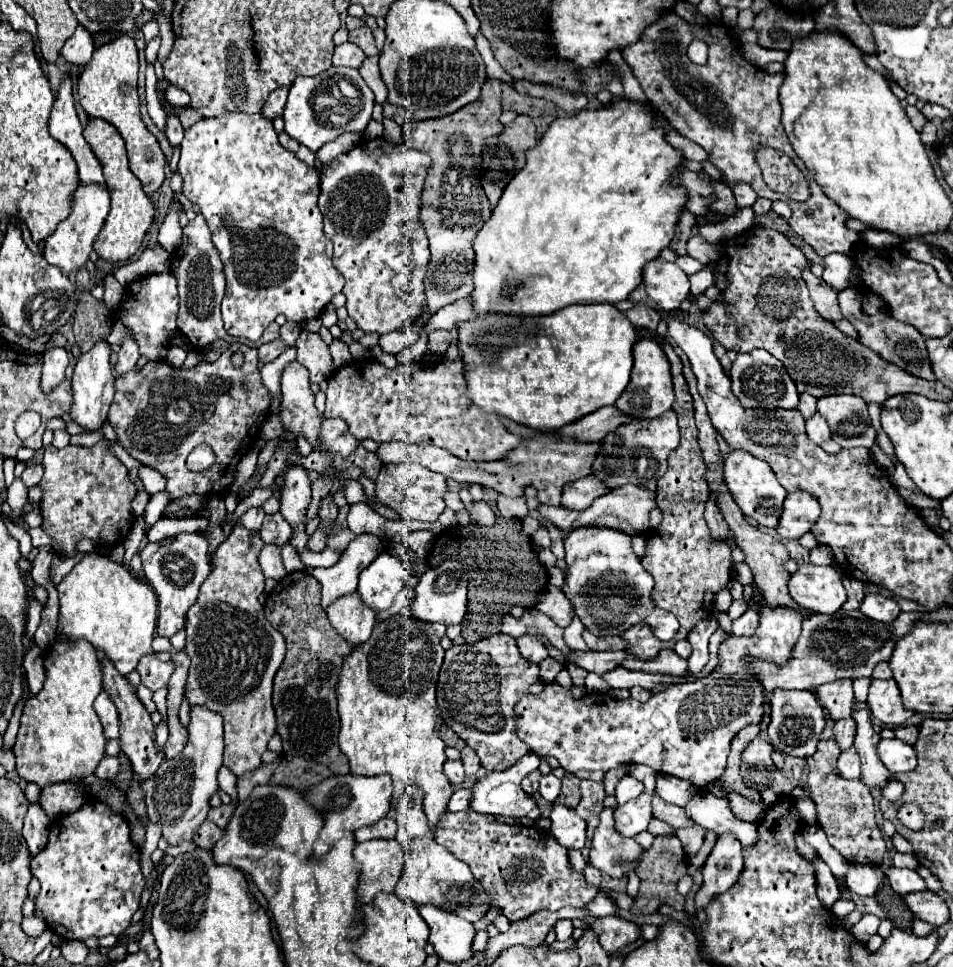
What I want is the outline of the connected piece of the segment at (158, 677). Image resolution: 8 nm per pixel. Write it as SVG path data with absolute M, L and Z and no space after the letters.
M144 656L138 662L136 670L140 672L144 686L148 686L150 690L158 690L158 688L168 684L168 680L172 676L172 670L174 670L174 664L172 662L164 664L164 662L156 660L154 656Z

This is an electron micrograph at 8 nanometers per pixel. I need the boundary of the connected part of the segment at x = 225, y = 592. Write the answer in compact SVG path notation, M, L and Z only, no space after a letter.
M250 508L250 510L240 518L242 522L238 522L238 524L234 526L234 530L232 530L232 534L228 536L228 540L226 540L224 544L220 544L220 548L216 550L216 554L214 554L214 570L212 570L212 574L206 578L206 582L202 584L200 596L198 596L198 600L192 604L192 608L188 610L188 620L186 620L186 632L188 632L188 638L186 638L186 652L188 652L188 656L192 658L192 666L190 666L190 674L188 674L188 682L186 682L186 698L188 698L190 706L196 706L196 704L208 706L210 710L220 712L220 714L224 716L224 730L226 730L226 734L224 734L224 740L226 740L226 748L224 748L224 766L230 768L236 776L242 776L244 772L256 770L256 768L260 766L260 762L262 762L260 756L266 752L268 740L276 734L276 718L274 718L274 708L272 708L272 680L274 680L276 670L282 666L282 660L284 660L284 654L286 654L286 644L284 644L282 634L278 634L278 630L272 630L270 622L268 622L266 616L264 616L262 604L258 602L258 596L264 592L264 574L260 574L260 564L258 564L258 554L260 554L260 550L262 550L262 546L264 546L264 542L262 542L262 538L260 538L260 522L262 522L264 518L260 518L260 514L256 514L254 510L260 510L260 514L264 514L262 508Z

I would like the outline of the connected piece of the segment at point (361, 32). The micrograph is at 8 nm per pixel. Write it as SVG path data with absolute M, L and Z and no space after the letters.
M362 26L362 28L352 30L352 32L350 32L348 42L356 44L358 48L362 48L362 52L364 52L366 56L376 56L376 54L378 54L378 50L376 50L376 46L374 46L374 36L372 36L372 30L370 30L368 26Z

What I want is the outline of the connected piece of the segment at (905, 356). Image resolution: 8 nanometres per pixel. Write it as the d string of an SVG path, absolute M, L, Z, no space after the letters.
M846 288L838 294L838 302L840 302L840 310L844 314L846 320L852 322L852 326L858 330L860 334L860 342L864 346L868 346L872 352L880 354L880 358L884 358L886 362L892 362L896 366L900 366L902 370L906 370L912 376L924 378L924 380L936 380L936 376L932 374L932 366L928 360L928 352L926 352L926 344L924 344L924 336L918 334L916 328L894 320L891 314L880 312L875 315L867 315L862 312L862 294L856 288Z

